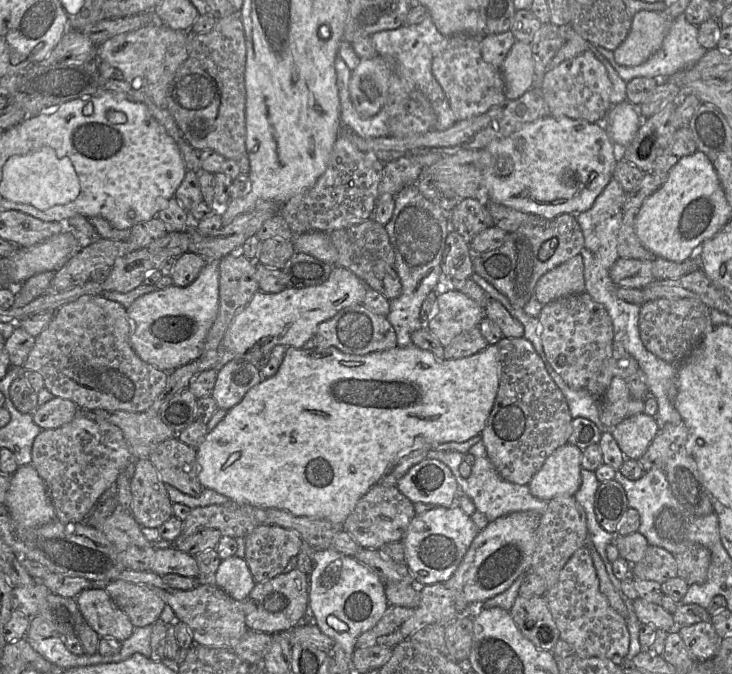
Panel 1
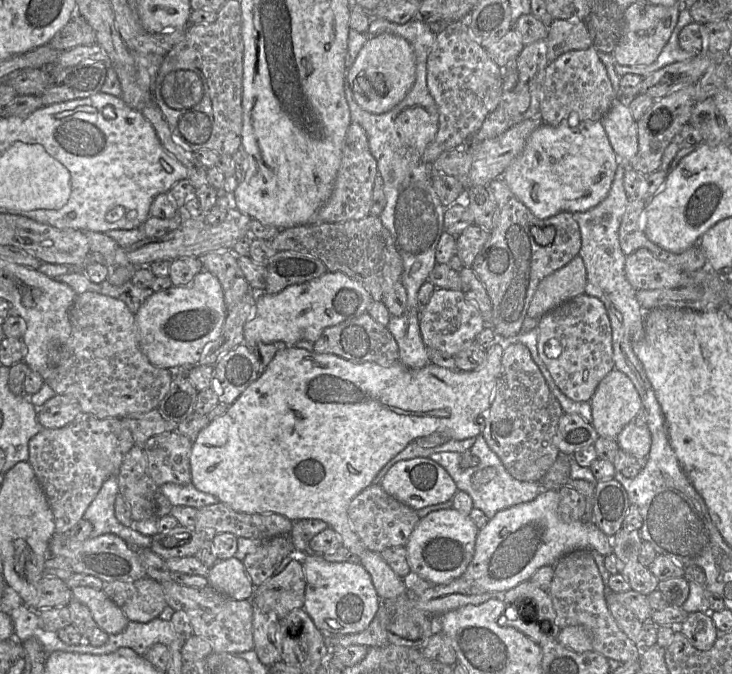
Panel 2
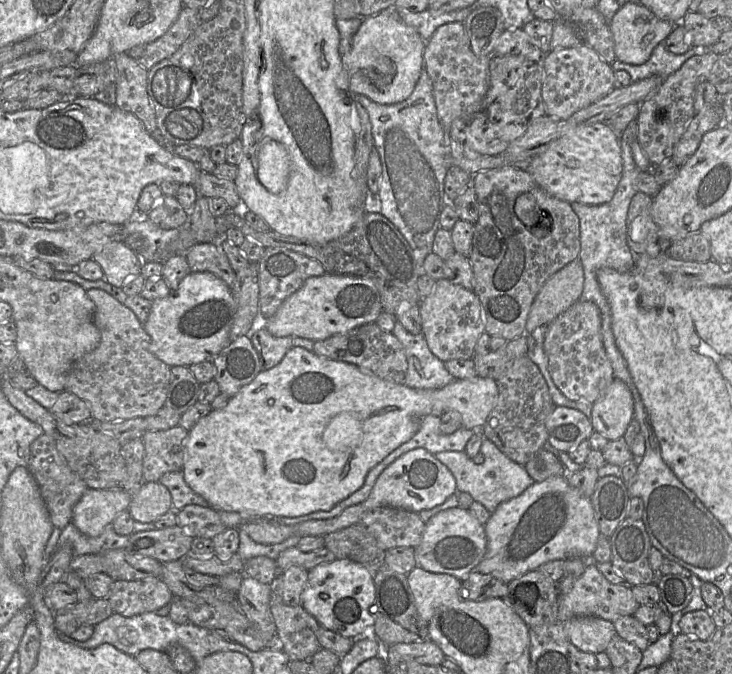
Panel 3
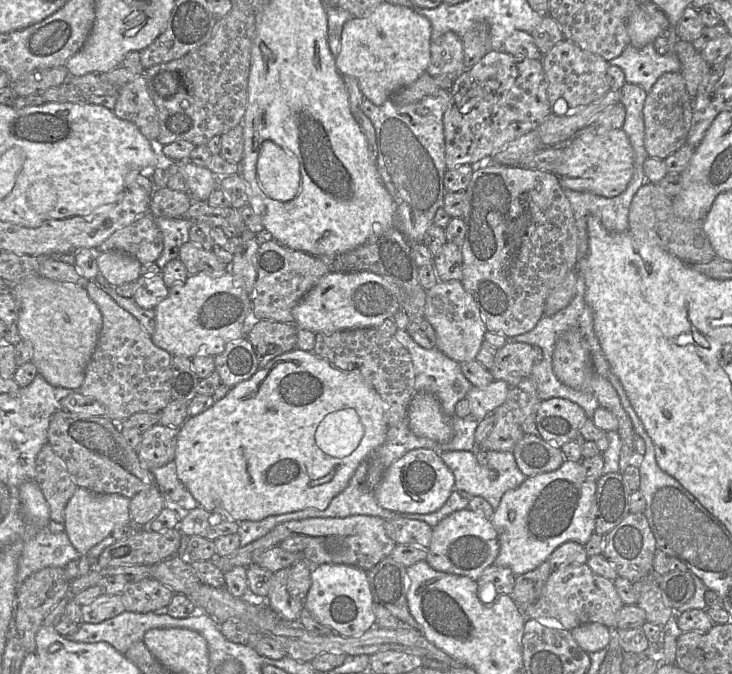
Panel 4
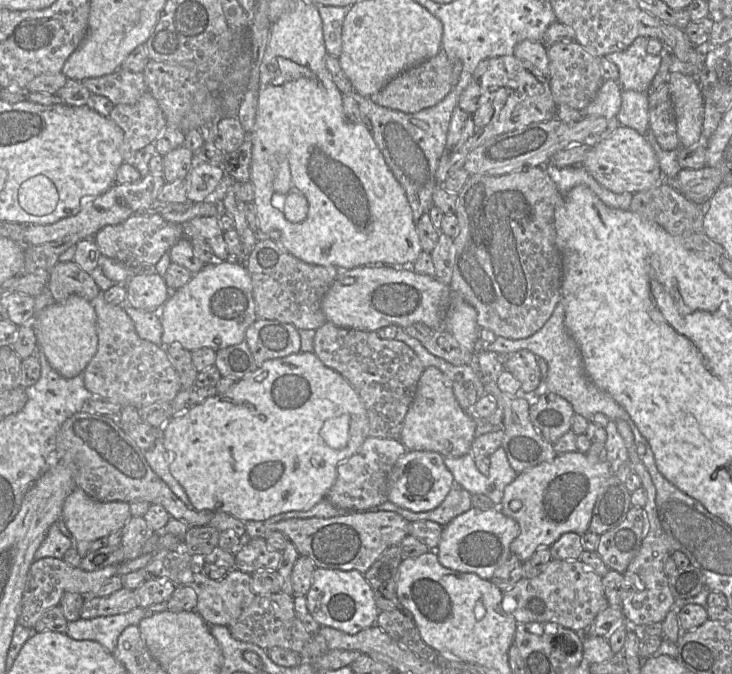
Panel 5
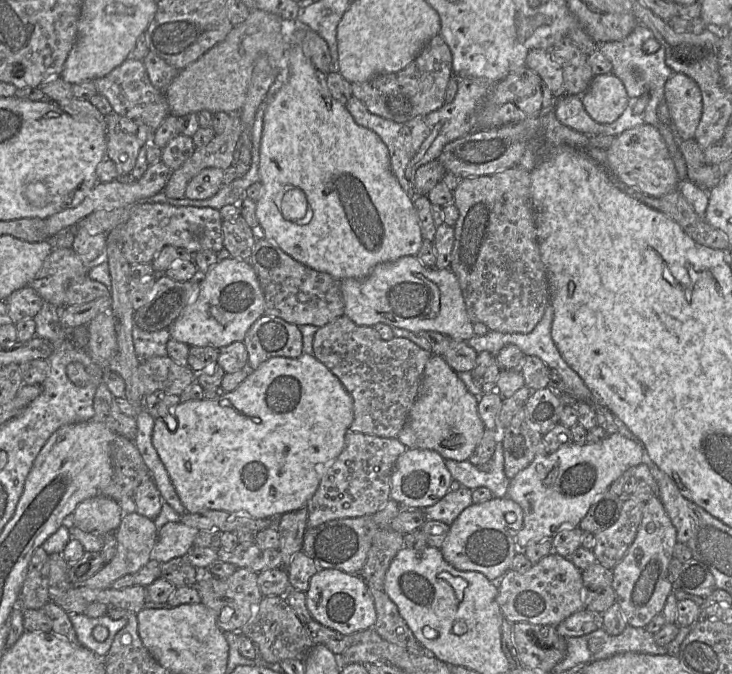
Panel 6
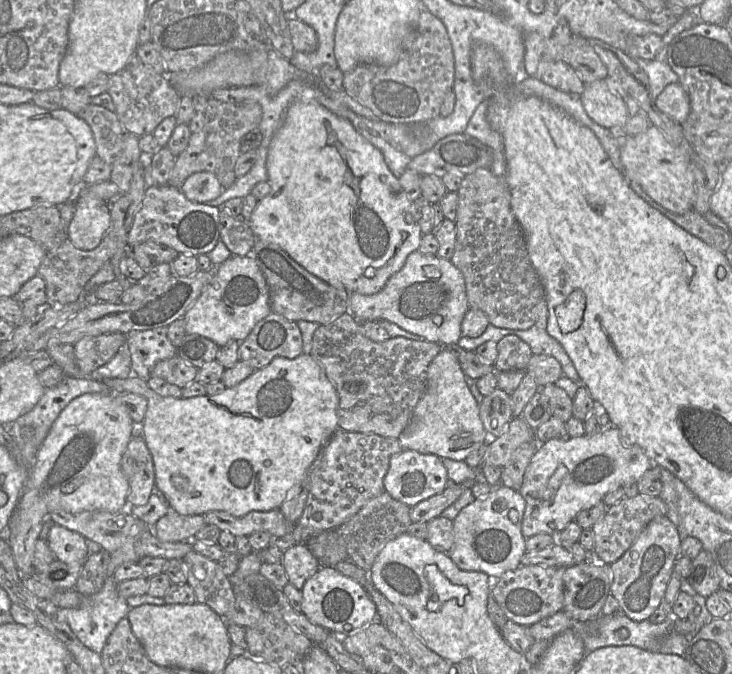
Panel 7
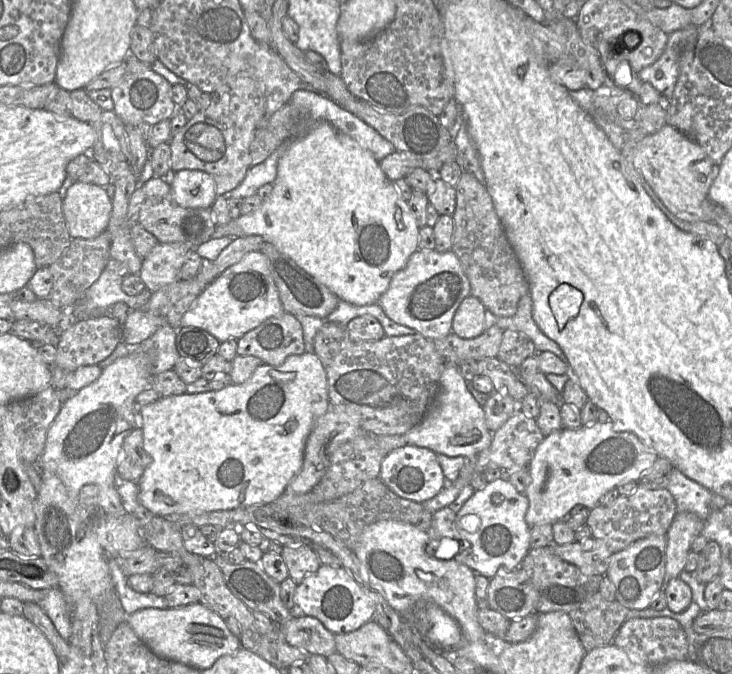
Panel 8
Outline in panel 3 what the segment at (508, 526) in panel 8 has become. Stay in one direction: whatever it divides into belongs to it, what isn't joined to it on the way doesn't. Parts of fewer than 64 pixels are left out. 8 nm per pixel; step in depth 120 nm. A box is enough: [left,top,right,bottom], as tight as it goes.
[415,507,486,581]

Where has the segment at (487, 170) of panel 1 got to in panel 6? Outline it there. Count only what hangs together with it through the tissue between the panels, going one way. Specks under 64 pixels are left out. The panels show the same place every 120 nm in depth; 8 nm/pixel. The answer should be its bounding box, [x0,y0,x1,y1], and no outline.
[606,122,679,197]

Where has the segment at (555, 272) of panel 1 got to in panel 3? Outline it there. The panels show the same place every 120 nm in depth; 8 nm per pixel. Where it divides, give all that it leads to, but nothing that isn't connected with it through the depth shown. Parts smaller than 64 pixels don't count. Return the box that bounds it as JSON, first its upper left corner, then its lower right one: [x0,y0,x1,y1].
[526,259,584,333]

